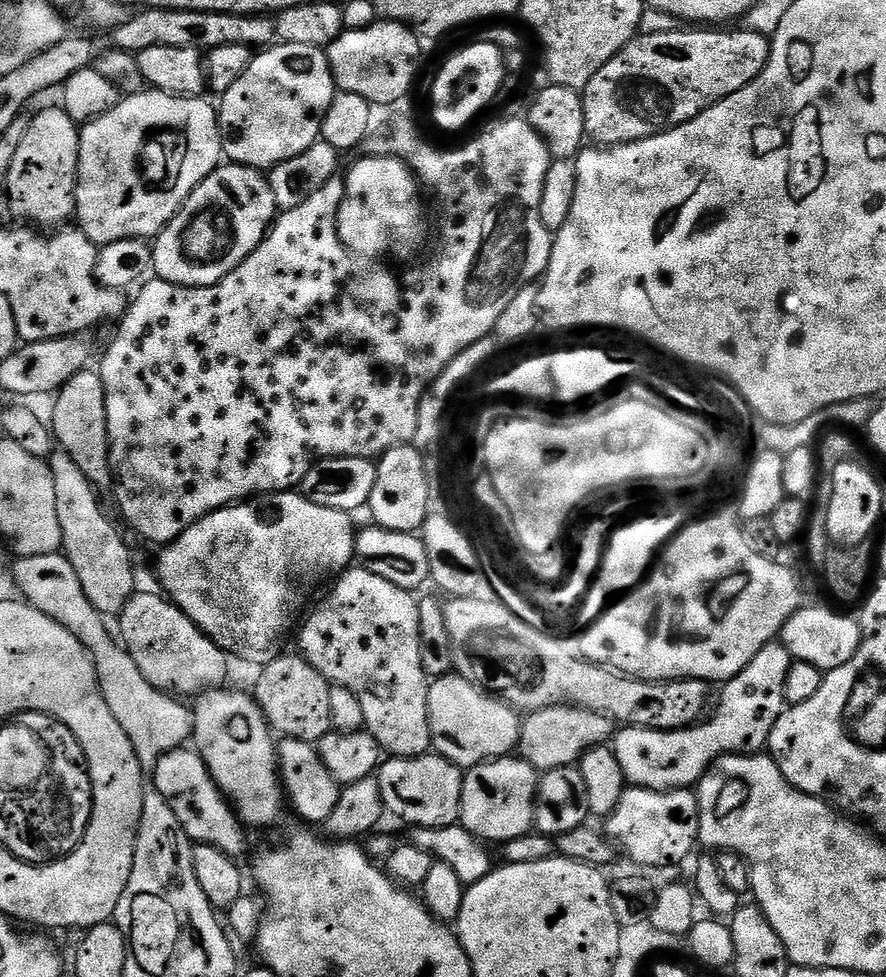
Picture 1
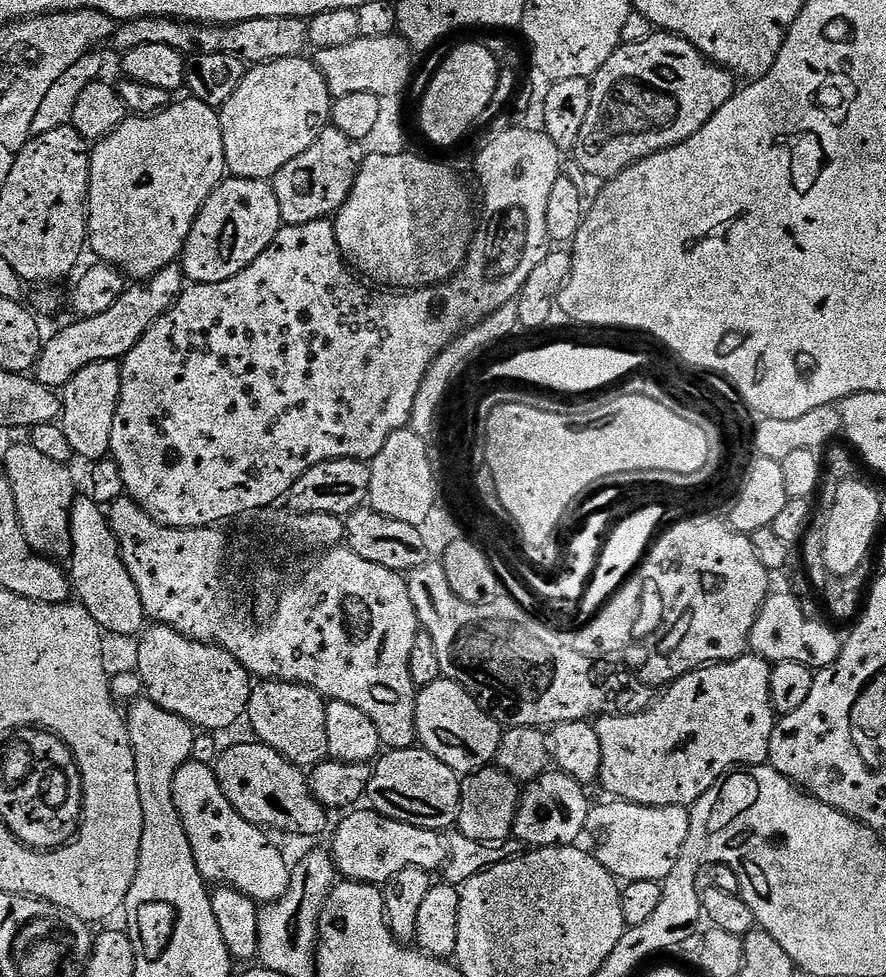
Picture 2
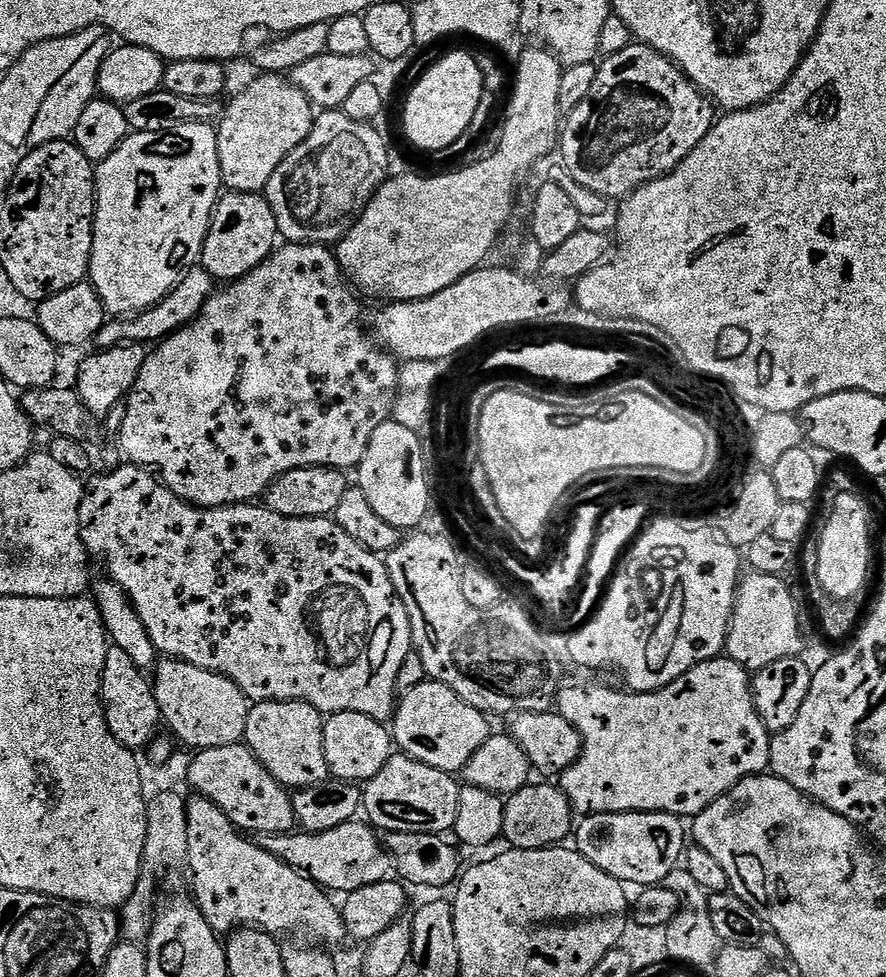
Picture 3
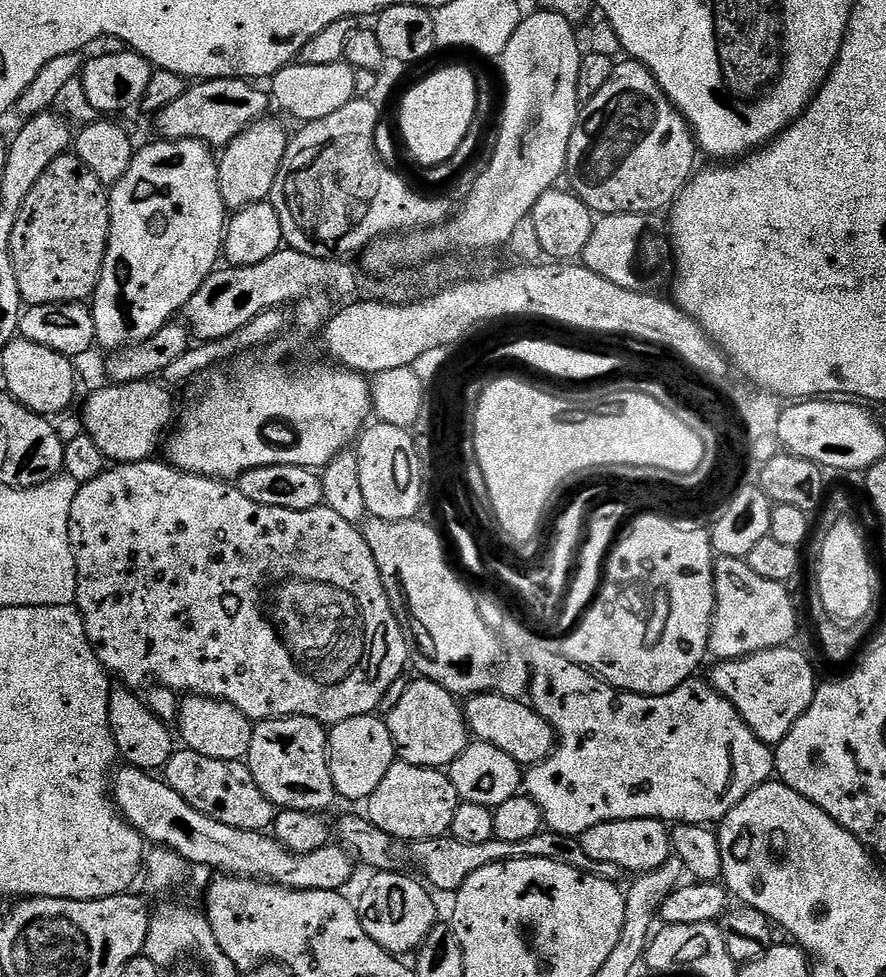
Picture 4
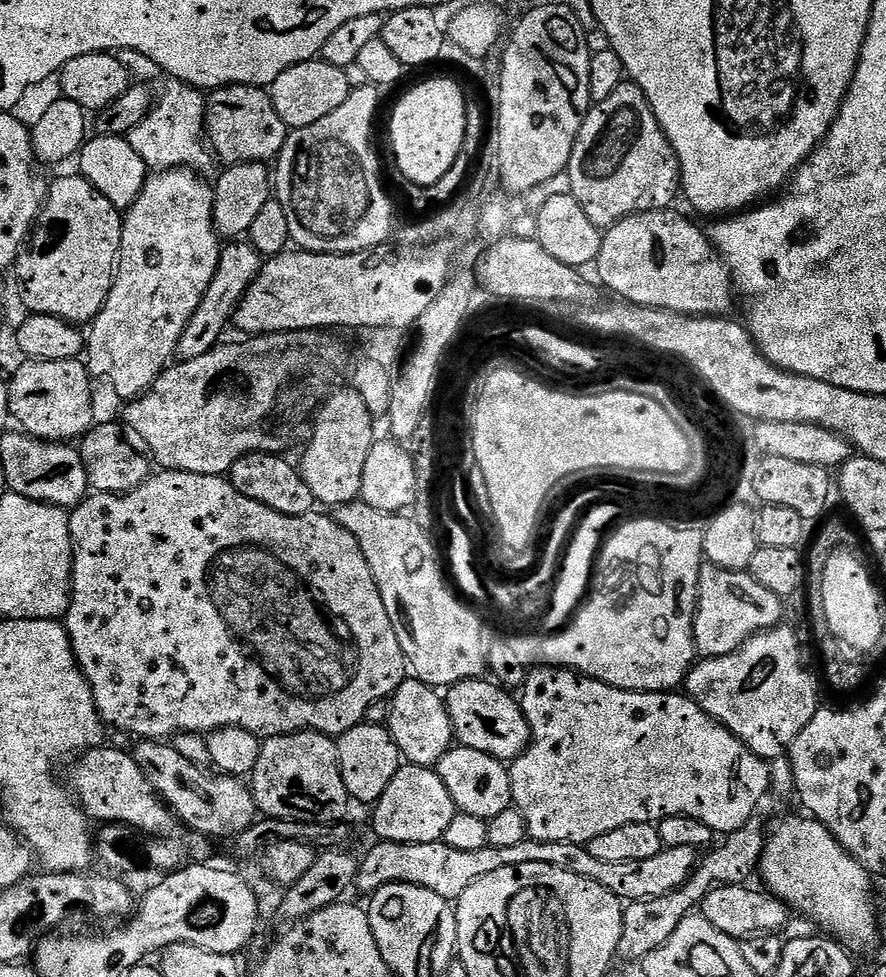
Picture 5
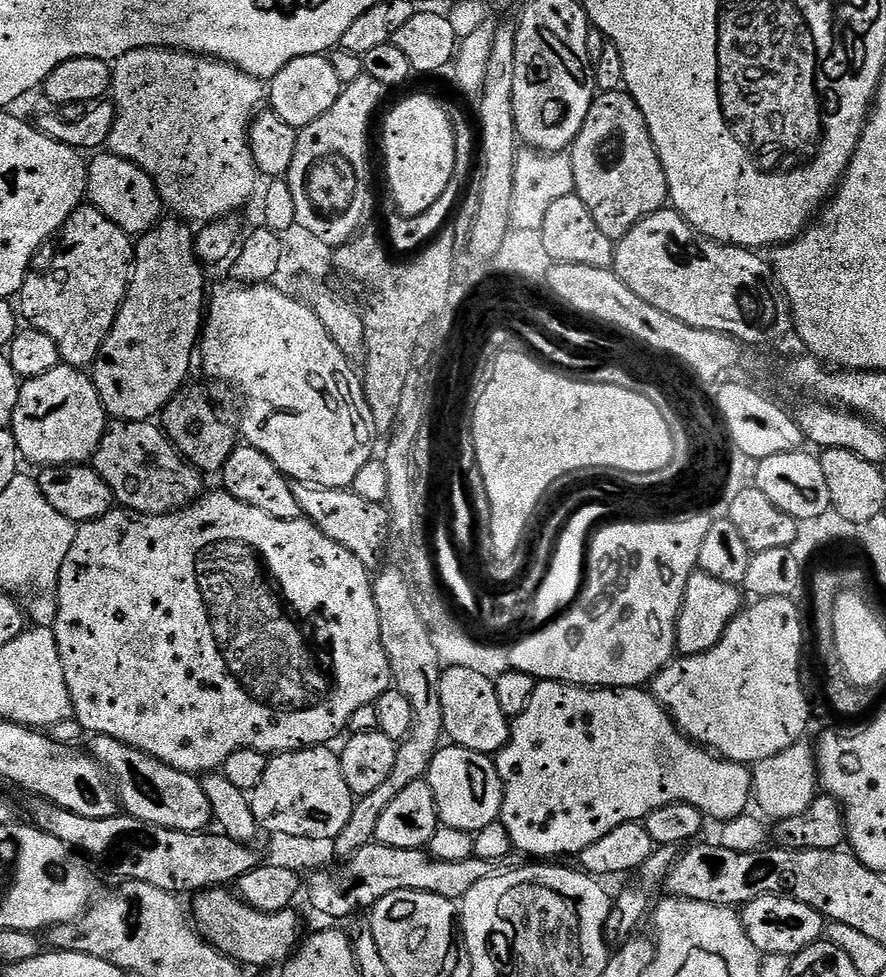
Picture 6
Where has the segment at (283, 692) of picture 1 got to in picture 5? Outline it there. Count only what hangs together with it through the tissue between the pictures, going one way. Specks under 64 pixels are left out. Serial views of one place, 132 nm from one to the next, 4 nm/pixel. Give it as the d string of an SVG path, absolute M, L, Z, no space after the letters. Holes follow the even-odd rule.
M291 732L285 736L269 736L261 743L258 762L250 777L256 807L270 820L297 820L307 824L335 824L345 819L350 797L342 782L336 740L321 732Z

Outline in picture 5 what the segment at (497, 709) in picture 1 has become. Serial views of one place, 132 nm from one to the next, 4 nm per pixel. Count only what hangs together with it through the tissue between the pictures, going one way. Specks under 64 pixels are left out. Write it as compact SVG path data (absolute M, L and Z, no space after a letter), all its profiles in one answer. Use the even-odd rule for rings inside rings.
M406 678L390 697L388 732L394 738L401 757L410 764L439 765L440 759L453 747L452 723L445 697L421 680Z

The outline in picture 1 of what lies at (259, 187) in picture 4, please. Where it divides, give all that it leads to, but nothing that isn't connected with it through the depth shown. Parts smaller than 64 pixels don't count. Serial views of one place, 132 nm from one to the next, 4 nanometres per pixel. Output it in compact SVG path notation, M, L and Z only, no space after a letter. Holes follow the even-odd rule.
M273 43L257 51L249 66L223 94L218 104L220 146L231 163L244 164L257 170L271 170L276 165L302 154L320 140L320 124L337 94L336 79L328 65L328 53L313 44Z

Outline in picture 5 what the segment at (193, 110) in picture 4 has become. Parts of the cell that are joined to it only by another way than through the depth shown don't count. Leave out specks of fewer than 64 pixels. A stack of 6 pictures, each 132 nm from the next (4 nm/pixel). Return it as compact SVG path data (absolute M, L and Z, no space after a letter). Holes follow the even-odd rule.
M230 84L227 88L215 89L207 97L204 106L204 130L215 159L217 156L224 166L275 161L284 149L290 131L282 122L282 118L278 118L278 110L274 110L271 95L263 87L254 84Z

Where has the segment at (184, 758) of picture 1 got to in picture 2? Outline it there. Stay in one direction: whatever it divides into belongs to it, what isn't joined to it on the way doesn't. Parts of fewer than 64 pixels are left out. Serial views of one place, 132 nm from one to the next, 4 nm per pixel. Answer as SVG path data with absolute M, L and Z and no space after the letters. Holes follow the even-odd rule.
M189 760L174 774L174 806L178 806L202 878L209 885L246 894L257 905L273 904L288 889L289 861L284 861L265 829L246 822L246 818L230 806L226 794L222 794L222 786L218 786L215 767L211 763L199 764L198 760Z

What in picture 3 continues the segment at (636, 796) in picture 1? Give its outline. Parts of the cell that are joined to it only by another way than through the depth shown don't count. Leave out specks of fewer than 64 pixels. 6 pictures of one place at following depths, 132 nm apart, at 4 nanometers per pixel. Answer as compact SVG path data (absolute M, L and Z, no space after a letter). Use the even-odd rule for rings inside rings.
M607 812L583 817L575 825L575 851L580 852L598 870L610 874L625 886L660 886L671 877L674 869L681 863L686 851L686 824L679 816L671 816L665 812Z

